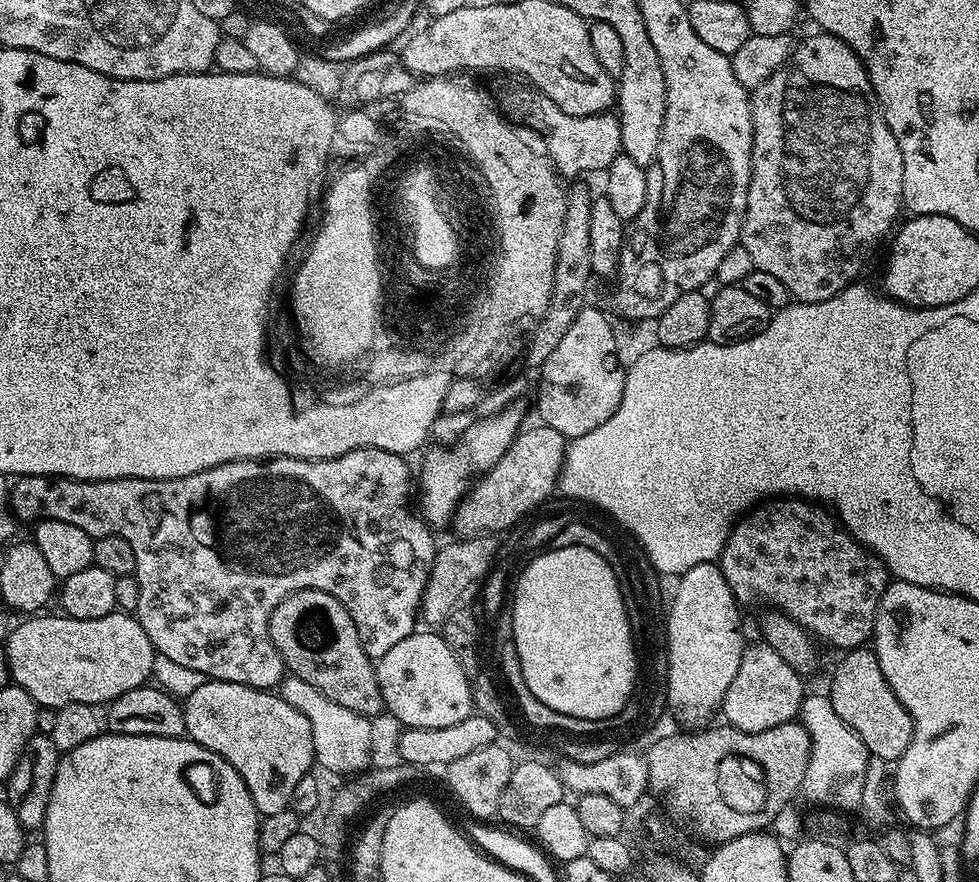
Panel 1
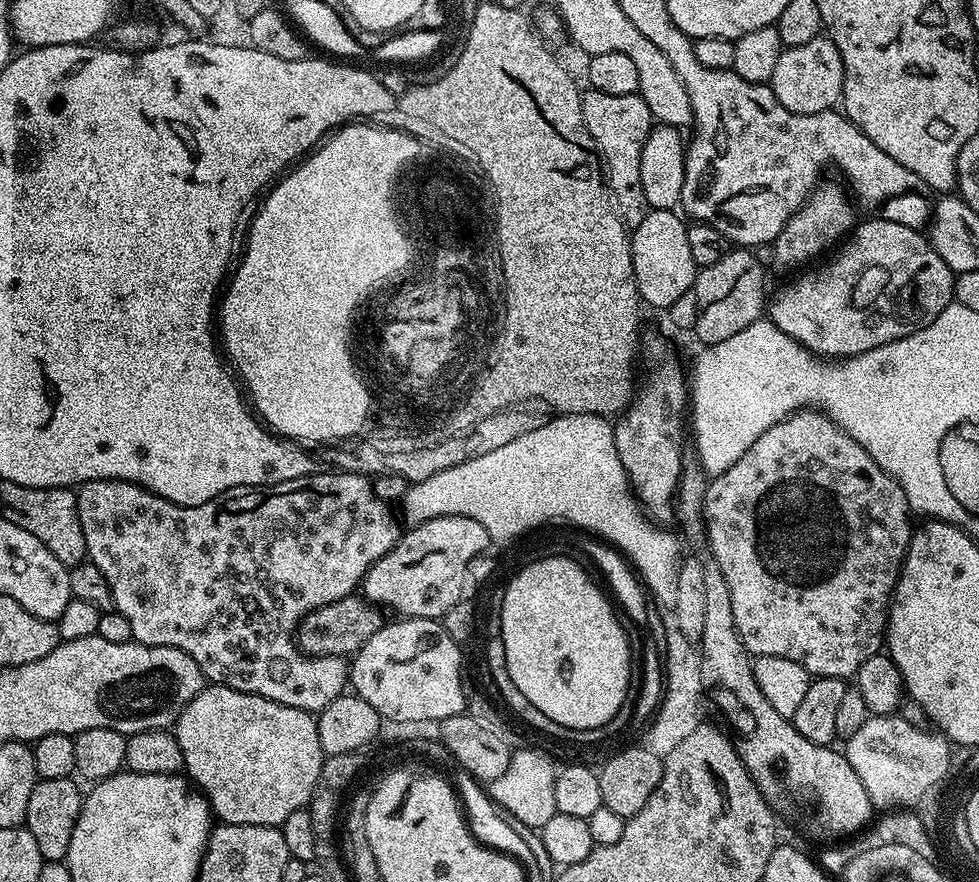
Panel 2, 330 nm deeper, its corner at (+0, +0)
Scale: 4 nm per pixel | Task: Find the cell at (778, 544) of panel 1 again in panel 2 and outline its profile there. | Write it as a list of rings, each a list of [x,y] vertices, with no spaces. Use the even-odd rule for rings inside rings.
[[[801,410],[788,416],[782,422],[770,426],[730,470],[721,476],[713,476],[708,481],[706,498],[704,499],[704,521],[708,531],[708,546],[712,549],[718,566],[722,566],[722,578],[726,578],[726,586],[730,586],[730,606],[734,610],[734,626],[738,626],[738,634],[753,656],[773,656],[774,658],[790,658],[790,662],[798,662],[813,678],[829,676],[830,678],[855,677],[859,668],[872,655],[878,655],[886,644],[888,630],[888,609],[892,607],[892,594],[900,581],[900,567],[904,564],[904,555],[908,552],[908,543],[914,531],[913,513],[908,507],[906,494],[902,486],[870,454],[861,444],[854,442],[850,434],[846,434],[823,412]]]

